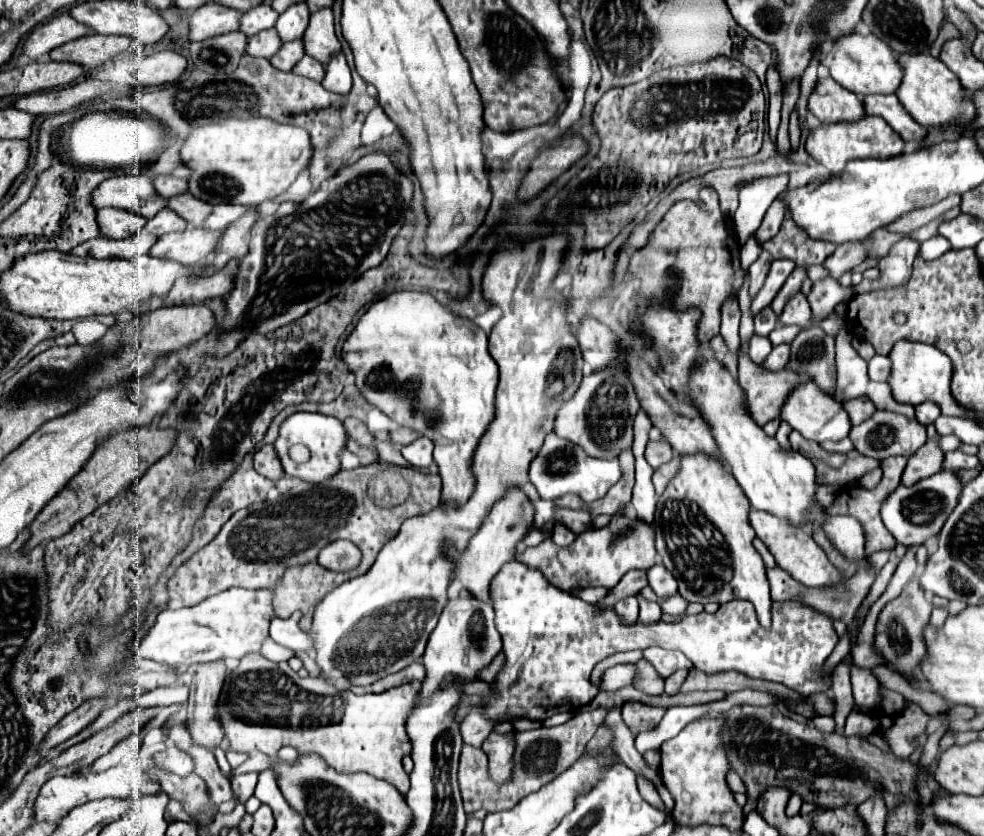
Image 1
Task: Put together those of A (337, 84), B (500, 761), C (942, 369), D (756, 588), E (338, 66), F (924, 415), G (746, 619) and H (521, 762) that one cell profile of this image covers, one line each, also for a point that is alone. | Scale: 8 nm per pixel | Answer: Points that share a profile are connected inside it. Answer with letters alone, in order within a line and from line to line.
A E
B
C
D
F
G
H

